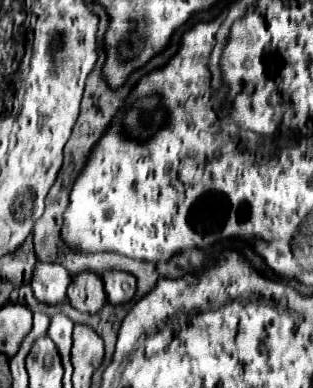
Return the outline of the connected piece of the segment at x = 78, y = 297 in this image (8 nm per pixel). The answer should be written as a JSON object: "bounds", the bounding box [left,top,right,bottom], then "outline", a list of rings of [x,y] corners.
{"bounds":[67,272,107,314],"outline":[[[81,272],[73,276],[73,284],[69,286],[67,298],[71,306],[79,312],[97,314],[107,304],[107,292],[101,276],[93,272]]]}

